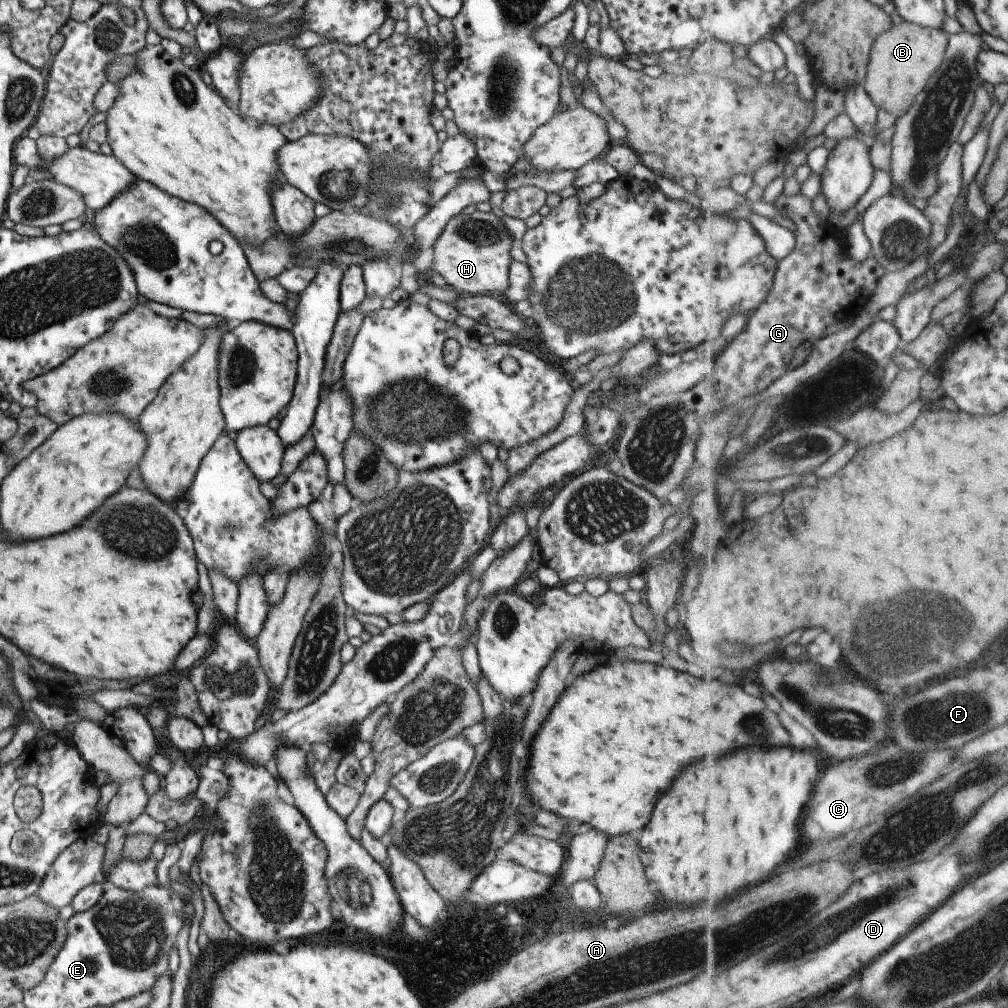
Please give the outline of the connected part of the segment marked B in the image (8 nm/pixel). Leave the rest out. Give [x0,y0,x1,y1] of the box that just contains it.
[864,20,950,118]

